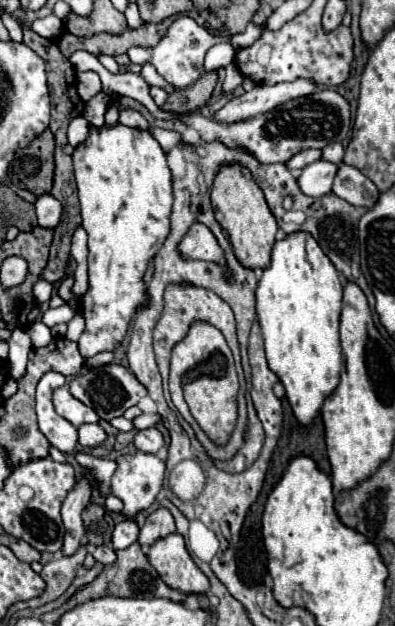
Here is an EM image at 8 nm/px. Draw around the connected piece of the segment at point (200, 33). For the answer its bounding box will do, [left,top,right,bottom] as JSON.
[151,16,223,88]

